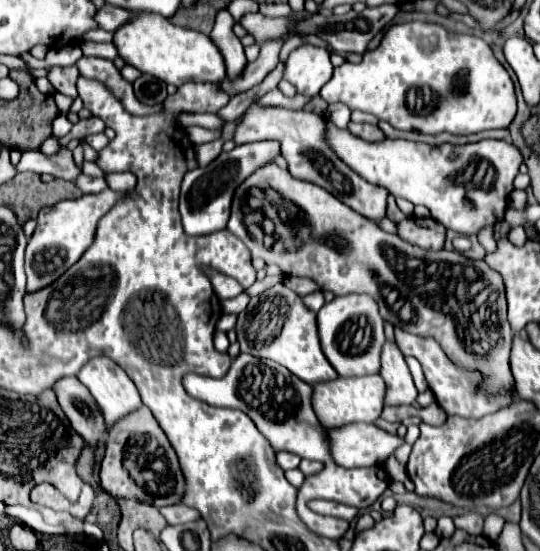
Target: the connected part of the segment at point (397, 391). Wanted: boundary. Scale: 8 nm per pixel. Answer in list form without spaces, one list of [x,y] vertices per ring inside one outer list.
[[[385,341],[379,375],[387,385],[387,405],[413,405],[418,391],[413,385],[409,367],[395,341]]]

